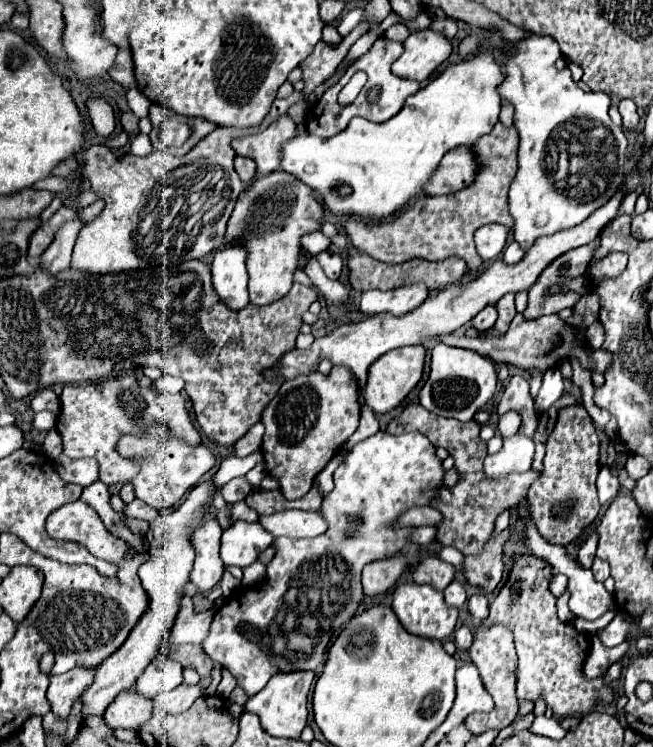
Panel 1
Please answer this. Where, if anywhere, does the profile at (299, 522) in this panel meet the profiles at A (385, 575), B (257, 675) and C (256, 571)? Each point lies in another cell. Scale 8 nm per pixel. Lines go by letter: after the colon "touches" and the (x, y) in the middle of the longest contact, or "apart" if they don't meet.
A: apart
B: touches (308, 537)
C: apart

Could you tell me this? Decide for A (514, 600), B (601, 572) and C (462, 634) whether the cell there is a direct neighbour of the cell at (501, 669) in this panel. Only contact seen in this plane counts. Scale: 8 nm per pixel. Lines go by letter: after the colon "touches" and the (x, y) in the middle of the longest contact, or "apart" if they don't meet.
A: touches (514, 649)
B: apart
C: touches (471, 643)

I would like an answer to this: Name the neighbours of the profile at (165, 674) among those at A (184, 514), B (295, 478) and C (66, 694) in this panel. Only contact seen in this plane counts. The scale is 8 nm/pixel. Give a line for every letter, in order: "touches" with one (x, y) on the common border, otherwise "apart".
A: touches (144, 668)
B: apart
C: apart

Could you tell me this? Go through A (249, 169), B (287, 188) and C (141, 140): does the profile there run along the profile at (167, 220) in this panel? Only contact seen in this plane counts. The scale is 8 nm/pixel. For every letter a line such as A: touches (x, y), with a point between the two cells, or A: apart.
A: touches (237, 172)
B: touches (230, 214)
C: touches (139, 156)

